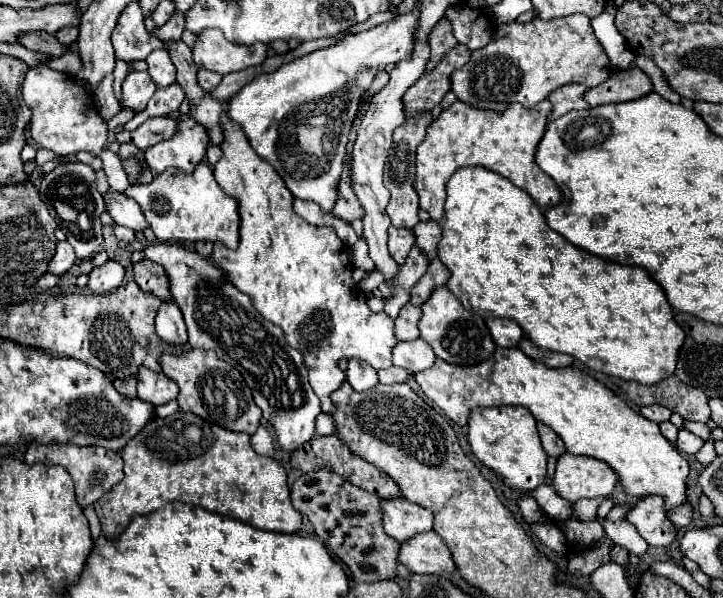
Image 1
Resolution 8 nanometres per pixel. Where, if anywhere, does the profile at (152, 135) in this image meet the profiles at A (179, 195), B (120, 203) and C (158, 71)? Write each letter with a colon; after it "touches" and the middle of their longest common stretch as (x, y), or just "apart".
A: apart
B: apart
C: apart

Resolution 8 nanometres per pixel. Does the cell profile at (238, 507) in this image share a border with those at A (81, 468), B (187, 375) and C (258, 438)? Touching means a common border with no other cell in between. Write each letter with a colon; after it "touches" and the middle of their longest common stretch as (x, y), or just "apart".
A: touches (117, 483)
B: touches (214, 422)
C: touches (257, 452)

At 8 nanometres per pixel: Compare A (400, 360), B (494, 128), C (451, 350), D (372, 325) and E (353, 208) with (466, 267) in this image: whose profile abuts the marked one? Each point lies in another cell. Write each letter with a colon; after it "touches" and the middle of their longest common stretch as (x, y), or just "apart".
A: apart
B: touches (495, 172)
C: touches (462, 304)
D: apart
E: apart

